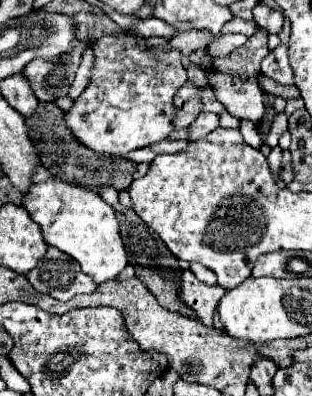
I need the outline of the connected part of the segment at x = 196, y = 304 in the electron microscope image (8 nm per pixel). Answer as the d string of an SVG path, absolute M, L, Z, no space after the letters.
M189 269L183 273L183 283L179 289L179 299L197 315L197 321L201 321L205 327L213 327L213 313L217 309L219 299L225 295L225 289L215 285L209 287L201 283Z

